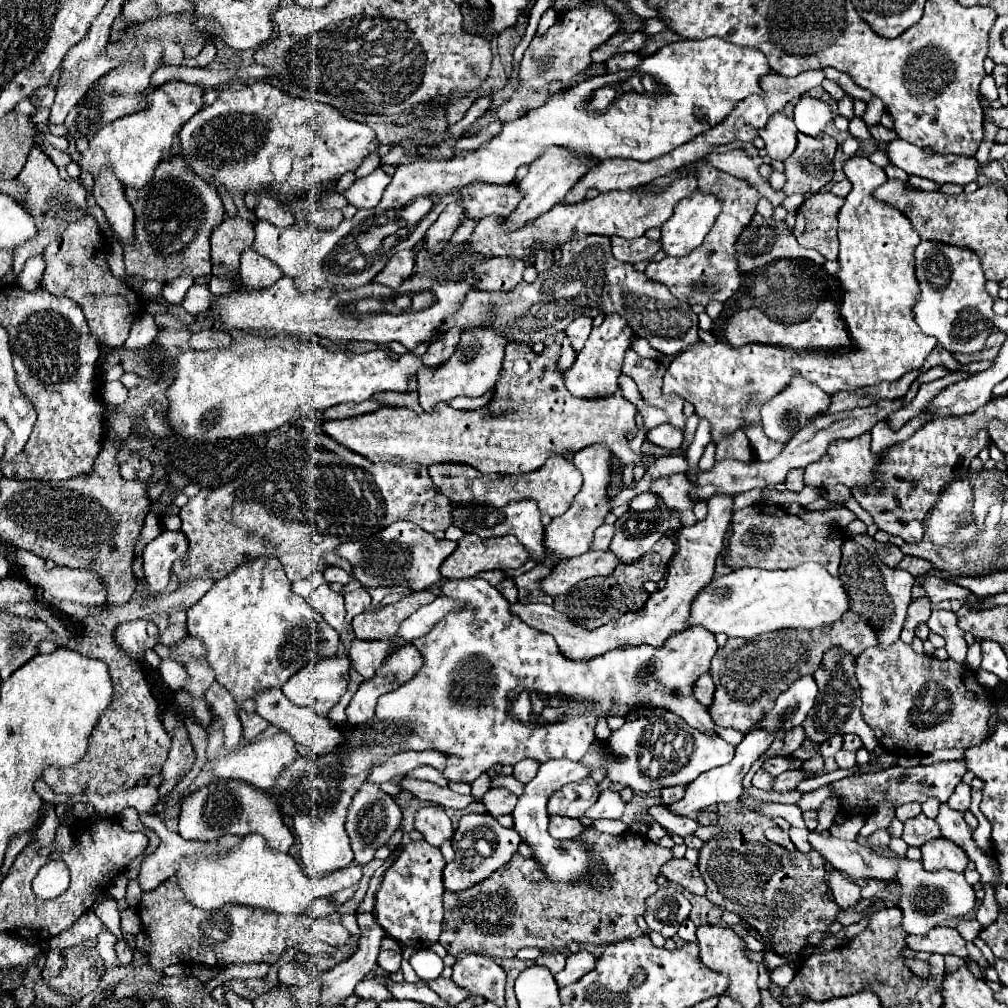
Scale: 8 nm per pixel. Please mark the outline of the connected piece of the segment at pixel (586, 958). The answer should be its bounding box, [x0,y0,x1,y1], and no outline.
[554,948,596,986]

